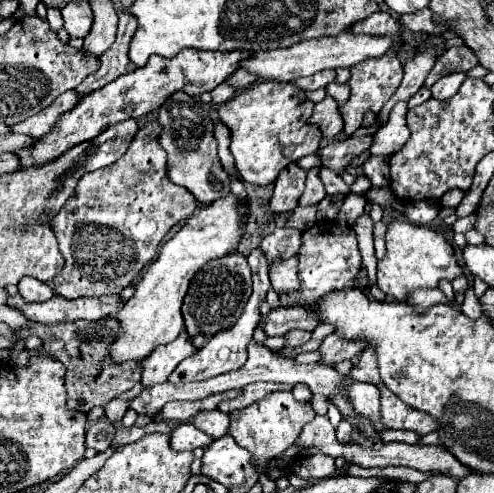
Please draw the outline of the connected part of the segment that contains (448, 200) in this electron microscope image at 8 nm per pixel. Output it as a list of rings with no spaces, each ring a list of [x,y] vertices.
[[[458,188],[448,190],[448,192],[440,198],[440,206],[444,206],[444,208],[456,208],[462,198],[464,198],[464,192],[462,192],[462,190],[458,190]]]

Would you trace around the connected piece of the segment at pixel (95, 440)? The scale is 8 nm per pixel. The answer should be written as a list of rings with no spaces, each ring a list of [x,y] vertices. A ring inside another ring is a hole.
[[[100,418],[92,422],[86,430],[86,446],[94,448],[96,452],[102,452],[112,444],[114,436],[116,436],[114,424],[108,418]]]

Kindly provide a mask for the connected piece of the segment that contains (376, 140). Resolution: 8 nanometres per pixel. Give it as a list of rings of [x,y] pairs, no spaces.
[[[400,100],[394,104],[390,112],[390,120],[380,126],[380,130],[372,136],[372,146],[370,154],[380,154],[380,156],[390,156],[406,144],[410,138],[410,130],[406,126],[406,112],[408,112],[408,102]]]

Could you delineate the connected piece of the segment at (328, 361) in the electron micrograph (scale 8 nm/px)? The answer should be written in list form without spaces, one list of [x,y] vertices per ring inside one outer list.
[[[326,336],[318,348],[320,352],[320,360],[318,364],[322,366],[336,366],[344,360],[352,360],[356,354],[360,354],[364,348],[362,344],[350,344],[350,340],[342,340],[340,336]]]

